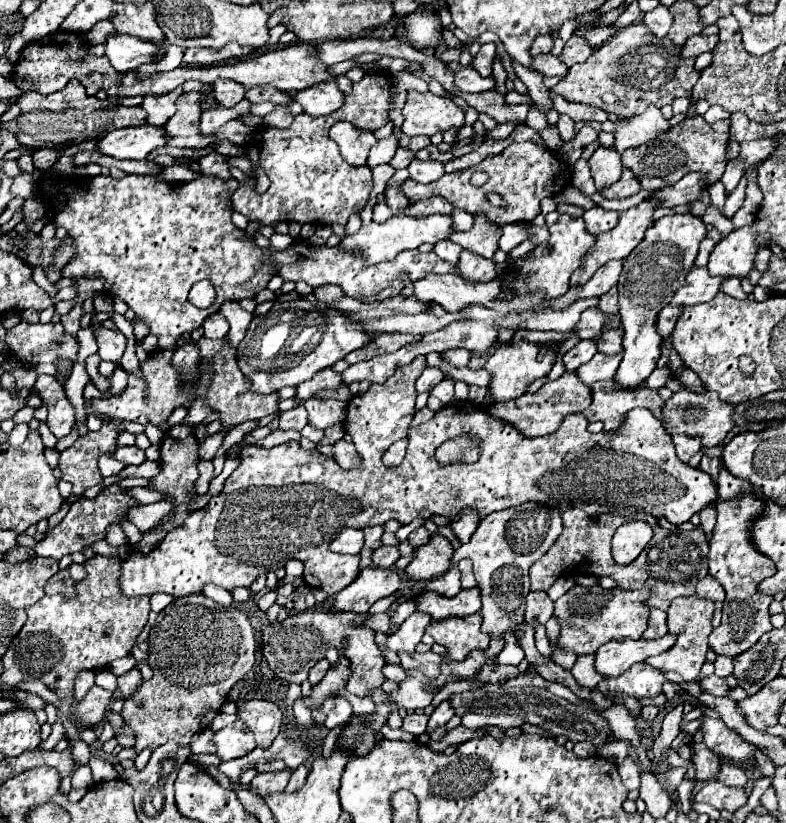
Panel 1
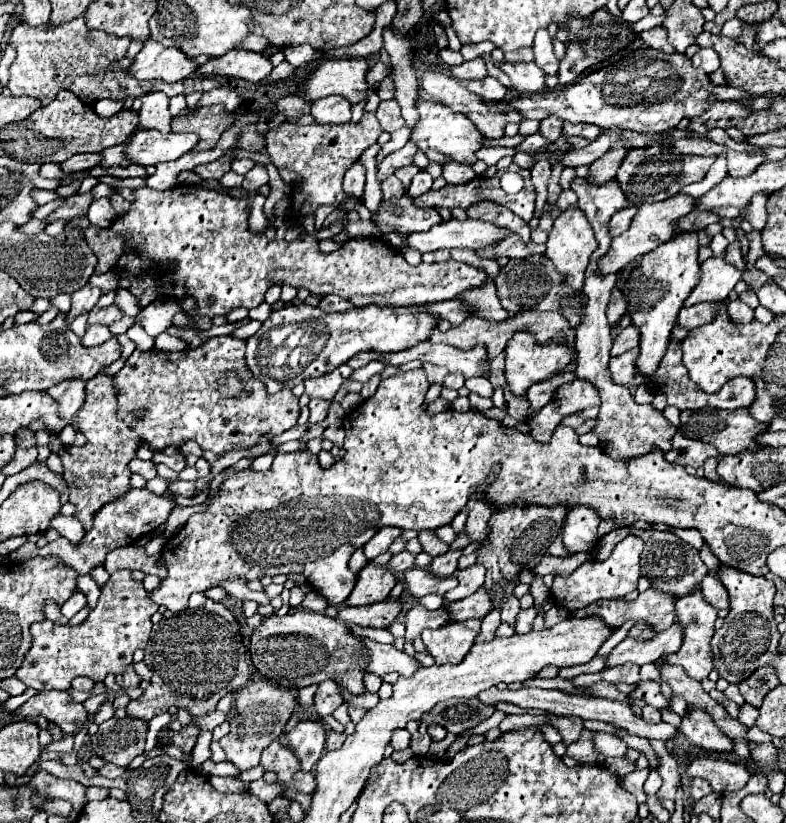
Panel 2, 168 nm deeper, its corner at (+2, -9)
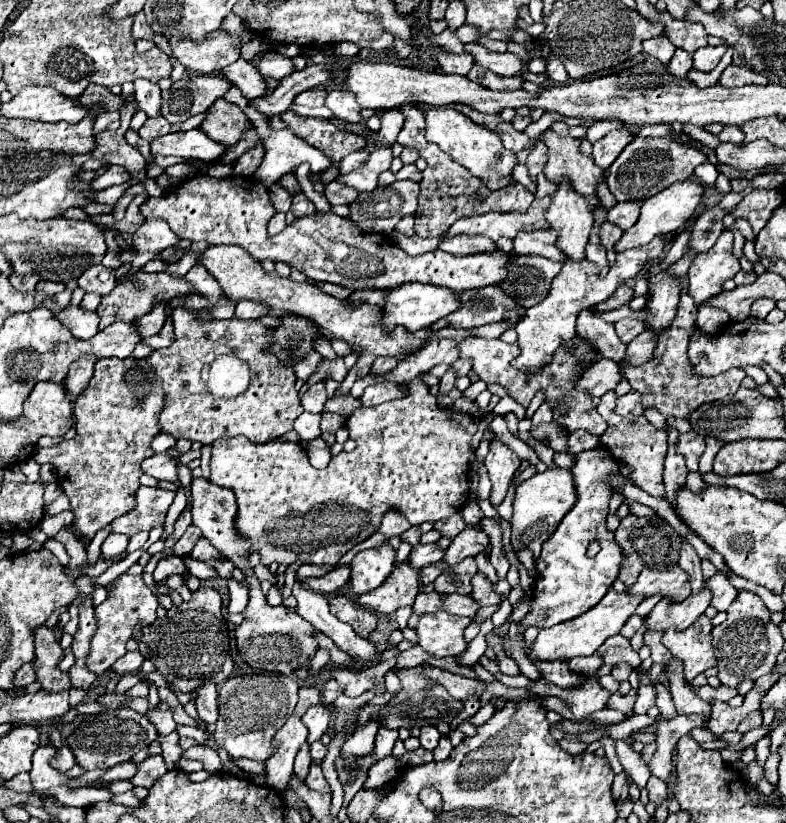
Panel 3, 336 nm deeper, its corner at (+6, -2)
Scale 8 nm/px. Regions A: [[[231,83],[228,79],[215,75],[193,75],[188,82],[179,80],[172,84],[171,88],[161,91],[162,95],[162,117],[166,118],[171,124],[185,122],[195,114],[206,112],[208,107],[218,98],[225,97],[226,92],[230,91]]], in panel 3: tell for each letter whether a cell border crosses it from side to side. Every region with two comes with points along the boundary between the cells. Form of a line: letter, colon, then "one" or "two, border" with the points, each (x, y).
A: one

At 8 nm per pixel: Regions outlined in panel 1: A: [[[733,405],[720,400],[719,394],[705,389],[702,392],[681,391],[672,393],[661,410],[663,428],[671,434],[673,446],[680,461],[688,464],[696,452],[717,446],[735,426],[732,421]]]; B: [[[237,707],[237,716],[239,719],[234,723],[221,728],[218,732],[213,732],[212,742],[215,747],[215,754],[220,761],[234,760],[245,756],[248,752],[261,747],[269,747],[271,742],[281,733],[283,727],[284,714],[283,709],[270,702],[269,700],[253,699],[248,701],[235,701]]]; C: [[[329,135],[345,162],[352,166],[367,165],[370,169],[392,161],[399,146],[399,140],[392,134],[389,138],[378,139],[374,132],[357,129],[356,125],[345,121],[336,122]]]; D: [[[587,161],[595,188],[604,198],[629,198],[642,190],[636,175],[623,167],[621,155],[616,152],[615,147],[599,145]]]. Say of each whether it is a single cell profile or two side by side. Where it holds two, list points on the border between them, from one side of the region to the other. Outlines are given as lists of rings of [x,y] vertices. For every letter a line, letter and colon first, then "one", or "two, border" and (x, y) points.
A: two, border (671, 435), (674, 433), (686, 433), (690, 436), (698, 436), (703, 447)
B: two, border (239, 719), (247, 725), (257, 745)
C: two, border (379, 141), (369, 148), (366, 159), (367, 164)
D: two, border (623, 167), (619, 178), (600, 192)

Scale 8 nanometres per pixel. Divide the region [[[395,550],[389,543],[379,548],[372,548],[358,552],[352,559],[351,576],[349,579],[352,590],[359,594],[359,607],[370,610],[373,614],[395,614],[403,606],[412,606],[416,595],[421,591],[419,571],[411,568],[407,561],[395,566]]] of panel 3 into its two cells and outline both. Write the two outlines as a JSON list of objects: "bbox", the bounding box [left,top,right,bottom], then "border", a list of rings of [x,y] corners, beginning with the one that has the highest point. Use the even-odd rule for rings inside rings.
[{"bbox":[350,543,395,594],"border":[[[389,543],[358,552],[352,559],[350,586],[356,594],[373,592],[385,583],[395,568],[395,550]]]},{"bbox":[357,561,421,614],"border":[[[405,561],[395,566],[382,586],[373,592],[361,594],[357,603],[373,614],[395,614],[400,607],[414,604],[421,587],[419,571],[415,571]]]}]

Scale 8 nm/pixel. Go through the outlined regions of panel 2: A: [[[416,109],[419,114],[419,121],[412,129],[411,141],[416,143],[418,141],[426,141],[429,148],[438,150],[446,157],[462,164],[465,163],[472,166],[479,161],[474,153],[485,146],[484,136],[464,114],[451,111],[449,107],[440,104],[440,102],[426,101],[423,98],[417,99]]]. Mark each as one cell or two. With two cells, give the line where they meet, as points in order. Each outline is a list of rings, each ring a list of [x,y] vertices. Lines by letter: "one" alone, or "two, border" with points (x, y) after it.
A: one

